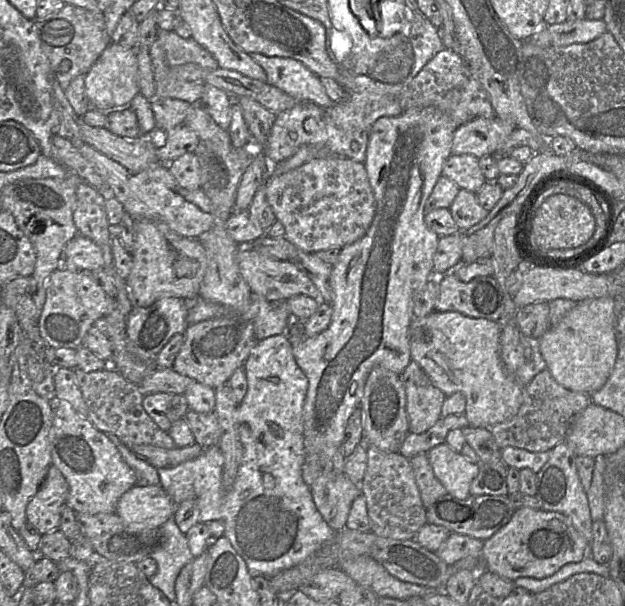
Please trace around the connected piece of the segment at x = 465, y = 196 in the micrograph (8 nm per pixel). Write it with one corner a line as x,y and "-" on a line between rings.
461,188
448,209
460,231
466,231
476,225
489,212
479,204
475,193

